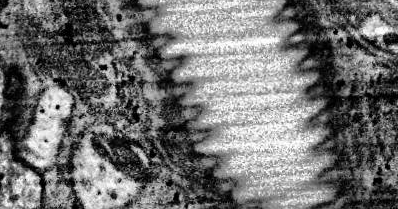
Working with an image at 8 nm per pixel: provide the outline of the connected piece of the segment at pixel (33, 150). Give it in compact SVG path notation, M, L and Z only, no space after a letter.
M48 87L42 91L36 109L34 109L34 121L32 127L28 129L26 137L20 141L16 155L18 159L22 159L26 165L34 167L38 173L44 173L46 169L54 167L60 155L60 145L64 139L64 133L68 129L68 121L72 117L72 109L74 109L74 97L68 93L68 89L64 87Z

